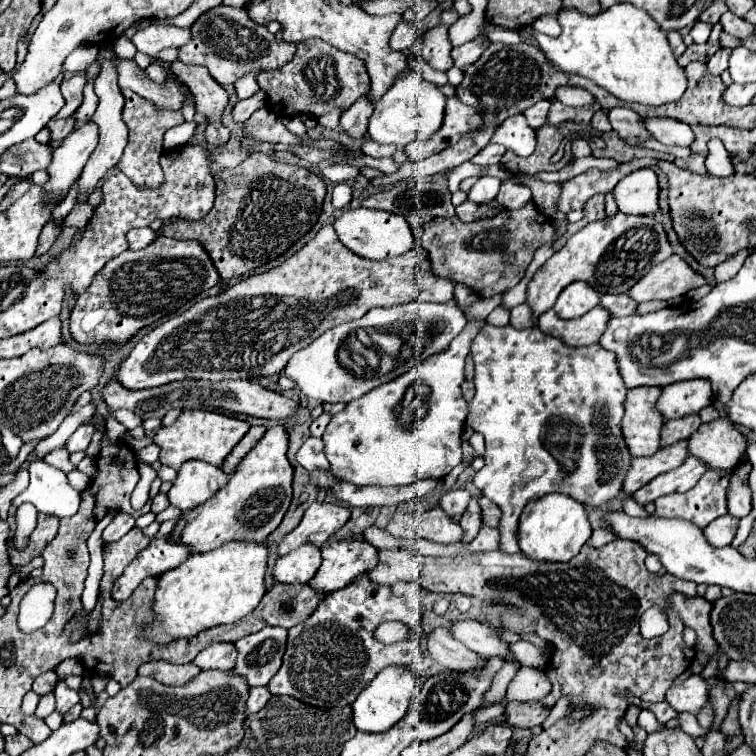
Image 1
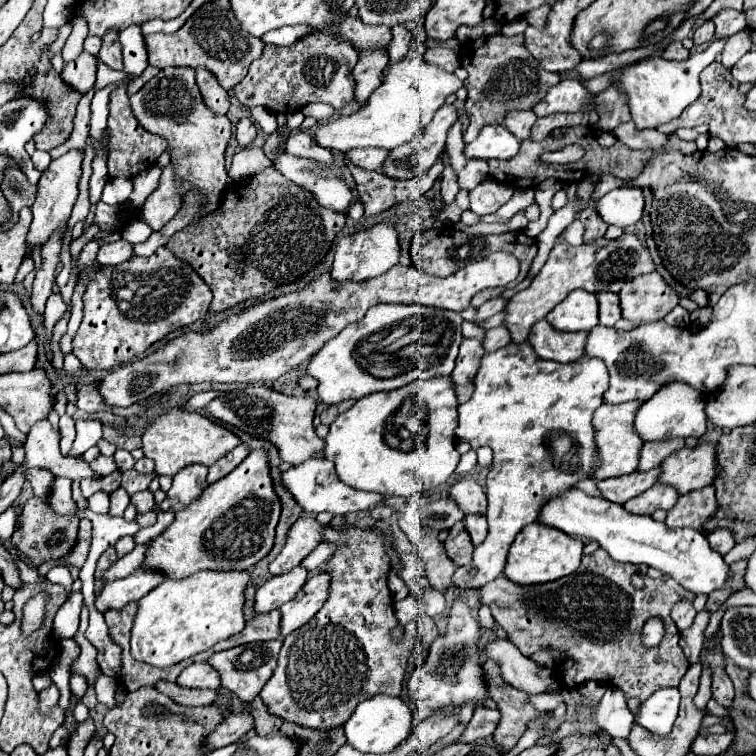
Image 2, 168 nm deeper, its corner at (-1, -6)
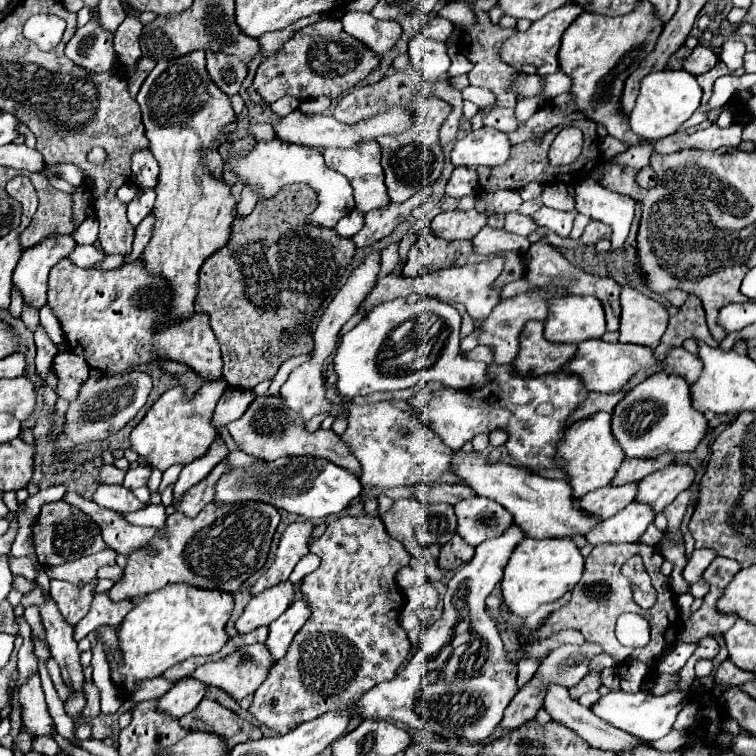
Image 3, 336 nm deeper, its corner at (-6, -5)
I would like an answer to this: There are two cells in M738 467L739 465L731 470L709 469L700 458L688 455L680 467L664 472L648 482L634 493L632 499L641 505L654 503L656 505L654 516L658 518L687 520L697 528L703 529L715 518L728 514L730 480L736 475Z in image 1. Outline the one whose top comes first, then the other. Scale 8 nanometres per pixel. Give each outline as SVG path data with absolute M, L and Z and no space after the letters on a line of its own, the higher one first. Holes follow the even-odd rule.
M688 455L680 467L664 472L648 482L634 493L632 499L638 504L646 505L664 497L665 494L686 492L700 481L708 469L709 466L700 461L700 458Z
M739 465L731 470L708 469L708 471L700 478L697 484L683 493L665 494L664 497L657 498L655 502L656 509L654 516L665 519L681 519L687 520L695 524L697 528L703 529L713 522L715 518L719 518L728 514L728 498L731 495L729 491L730 480L736 475Z

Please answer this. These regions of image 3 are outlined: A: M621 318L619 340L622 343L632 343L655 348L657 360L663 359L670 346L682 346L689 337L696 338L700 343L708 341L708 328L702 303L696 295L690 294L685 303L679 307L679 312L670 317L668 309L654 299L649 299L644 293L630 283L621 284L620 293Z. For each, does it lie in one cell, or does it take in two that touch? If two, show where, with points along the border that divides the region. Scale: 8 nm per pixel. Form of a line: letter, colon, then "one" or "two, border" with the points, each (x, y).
A: two, border (671, 317), (663, 333), (656, 348)

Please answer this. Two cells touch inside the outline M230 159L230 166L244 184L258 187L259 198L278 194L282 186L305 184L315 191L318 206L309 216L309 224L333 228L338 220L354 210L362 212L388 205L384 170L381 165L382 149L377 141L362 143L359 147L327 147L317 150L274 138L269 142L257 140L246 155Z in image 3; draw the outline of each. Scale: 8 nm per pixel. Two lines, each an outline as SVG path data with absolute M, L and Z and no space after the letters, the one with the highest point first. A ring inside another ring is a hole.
M274 138L269 142L257 140L255 147L246 155L236 155L230 159L230 166L244 184L258 187L259 198L278 194L282 186L305 184L315 191L318 206L309 216L309 224L333 228L338 220L356 210L354 190L348 178L325 165L321 150L306 147Z
M377 141L362 143L359 147L353 148L327 147L321 152L328 168L348 178L348 182L354 190L356 210L367 212L391 203L387 195L384 170L381 165L382 149Z

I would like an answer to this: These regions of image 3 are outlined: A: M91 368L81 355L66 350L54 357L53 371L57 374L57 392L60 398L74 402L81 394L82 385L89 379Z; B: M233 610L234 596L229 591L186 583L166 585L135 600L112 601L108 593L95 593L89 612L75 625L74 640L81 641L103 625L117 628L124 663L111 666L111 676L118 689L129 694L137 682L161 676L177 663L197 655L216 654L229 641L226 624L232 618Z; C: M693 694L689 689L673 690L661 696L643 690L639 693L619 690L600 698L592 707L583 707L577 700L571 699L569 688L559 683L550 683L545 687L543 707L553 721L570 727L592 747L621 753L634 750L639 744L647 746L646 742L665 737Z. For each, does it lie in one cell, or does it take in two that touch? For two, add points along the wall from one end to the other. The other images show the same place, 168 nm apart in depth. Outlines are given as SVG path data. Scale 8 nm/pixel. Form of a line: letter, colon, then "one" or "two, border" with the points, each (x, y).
A: one
B: two, border (133, 600), (132, 608), (123, 617), (118, 628)
C: two, border (591, 707), (600, 718), (645, 742)

